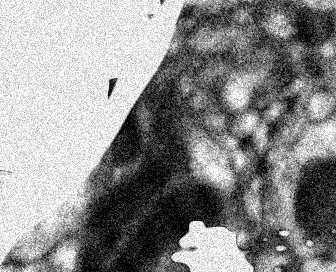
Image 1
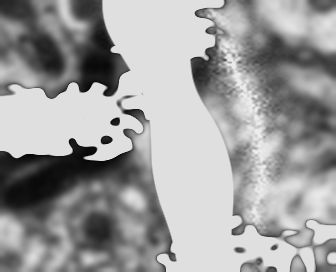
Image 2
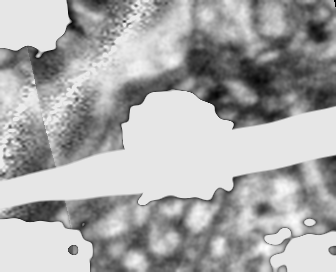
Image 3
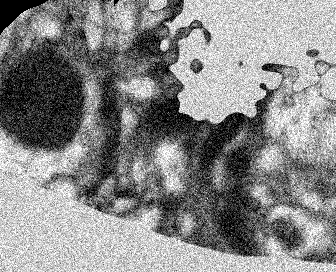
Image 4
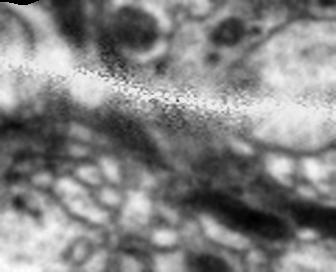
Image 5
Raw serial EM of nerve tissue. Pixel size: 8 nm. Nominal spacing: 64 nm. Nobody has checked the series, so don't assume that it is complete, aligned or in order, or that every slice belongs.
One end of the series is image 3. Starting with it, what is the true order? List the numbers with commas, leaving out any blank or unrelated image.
3, 5, 2, 1, 4

